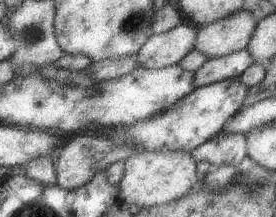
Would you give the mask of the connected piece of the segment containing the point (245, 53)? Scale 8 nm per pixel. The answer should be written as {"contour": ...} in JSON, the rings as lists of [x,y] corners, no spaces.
{"contour":[[[246,48],[221,58],[207,59],[205,64],[193,72],[193,86],[199,88],[226,78],[237,78],[253,63],[255,60]]]}

